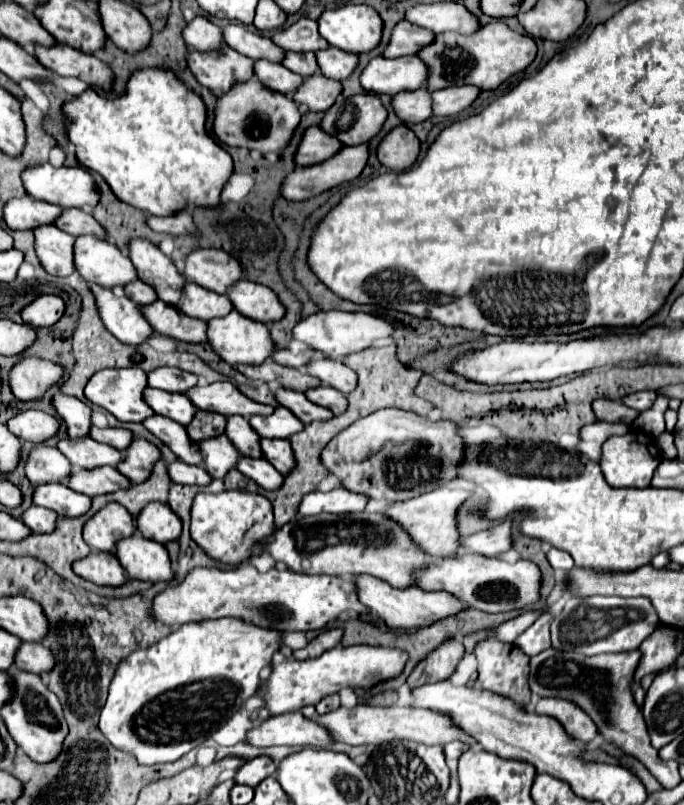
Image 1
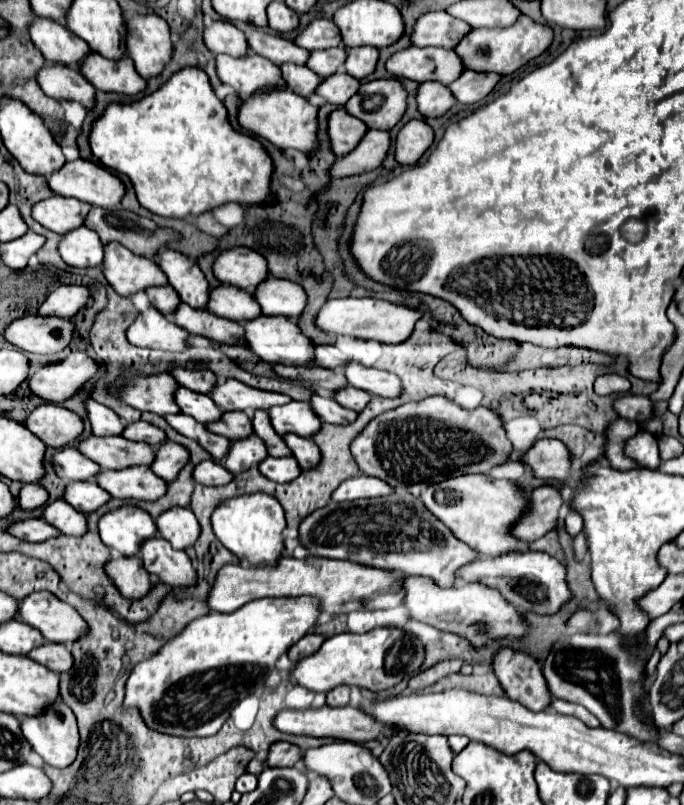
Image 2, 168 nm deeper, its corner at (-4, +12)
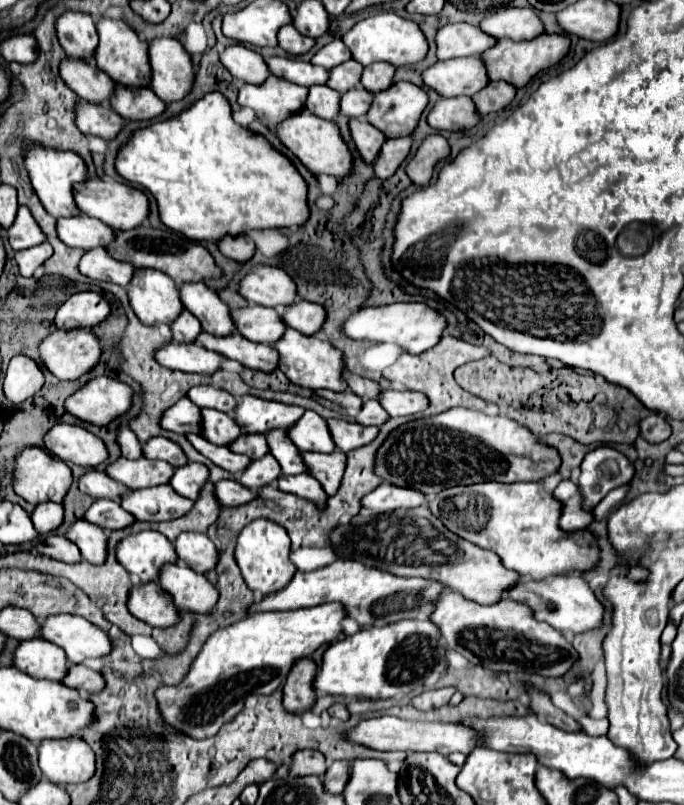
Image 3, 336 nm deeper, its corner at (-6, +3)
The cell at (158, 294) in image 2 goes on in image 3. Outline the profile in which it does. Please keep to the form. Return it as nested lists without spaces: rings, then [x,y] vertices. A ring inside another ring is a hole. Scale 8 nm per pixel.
[[[184,309],[176,317],[176,321],[170,323],[170,329],[172,329],[174,341],[182,343],[182,341],[194,341],[194,337],[200,333],[202,327],[200,327],[200,321],[188,309]]]

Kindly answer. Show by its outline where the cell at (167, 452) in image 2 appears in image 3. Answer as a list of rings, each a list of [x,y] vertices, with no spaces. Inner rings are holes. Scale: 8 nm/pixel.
[[[188,461],[186,465],[180,465],[174,469],[174,477],[170,479],[170,485],[176,493],[194,499],[198,497],[198,489],[204,485],[208,479],[208,469],[202,463]]]

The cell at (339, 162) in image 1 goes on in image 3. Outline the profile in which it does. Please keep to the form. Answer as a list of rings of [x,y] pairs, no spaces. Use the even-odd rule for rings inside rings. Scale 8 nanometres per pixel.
[[[400,137],[400,139],[386,139],[378,157],[374,159],[374,175],[376,179],[388,179],[396,173],[396,169],[400,167],[400,163],[406,159],[408,151],[410,151],[410,137]]]

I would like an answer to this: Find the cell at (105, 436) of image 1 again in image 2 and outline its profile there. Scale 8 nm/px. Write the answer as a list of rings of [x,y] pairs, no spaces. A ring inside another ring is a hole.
[[[148,422],[128,424],[124,428],[124,434],[122,436],[128,438],[128,440],[134,440],[134,442],[146,442],[150,446],[160,446],[160,444],[164,444],[164,440],[168,440],[166,434],[160,428],[148,424]]]

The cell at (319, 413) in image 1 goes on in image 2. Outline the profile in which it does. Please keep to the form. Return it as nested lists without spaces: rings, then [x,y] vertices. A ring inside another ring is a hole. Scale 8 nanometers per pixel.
[[[318,394],[312,396],[310,404],[312,404],[314,412],[318,414],[318,418],[328,424],[352,424],[352,420],[356,420],[356,416],[358,416],[358,412],[348,410],[348,408],[340,406],[338,402],[334,402],[330,398],[322,398]]]

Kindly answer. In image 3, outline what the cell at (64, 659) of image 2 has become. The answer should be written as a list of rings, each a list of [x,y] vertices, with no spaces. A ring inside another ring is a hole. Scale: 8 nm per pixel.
[[[68,665],[62,683],[78,689],[80,693],[96,693],[98,689],[102,689],[102,675],[84,665]]]

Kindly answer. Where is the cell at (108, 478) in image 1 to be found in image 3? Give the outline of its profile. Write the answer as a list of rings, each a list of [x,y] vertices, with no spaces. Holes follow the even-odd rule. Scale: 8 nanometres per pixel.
[[[156,485],[128,491],[120,497],[120,505],[140,521],[168,521],[182,517],[190,509],[192,499],[174,493],[170,485]]]

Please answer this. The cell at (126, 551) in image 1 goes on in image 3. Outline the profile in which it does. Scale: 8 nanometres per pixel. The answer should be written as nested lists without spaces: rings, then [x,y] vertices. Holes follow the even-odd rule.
[[[176,563],[162,565],[158,583],[172,595],[178,609],[208,613],[214,607],[214,601],[218,601],[216,587],[204,575],[194,573],[190,567]]]

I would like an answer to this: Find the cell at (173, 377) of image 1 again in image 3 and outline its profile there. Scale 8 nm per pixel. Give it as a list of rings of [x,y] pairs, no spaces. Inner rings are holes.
[[[196,385],[196,387],[192,387],[188,391],[188,397],[198,407],[218,409],[218,411],[228,413],[228,415],[234,413],[236,399],[228,391],[224,391],[224,389],[218,389],[218,387],[212,387],[212,385]]]

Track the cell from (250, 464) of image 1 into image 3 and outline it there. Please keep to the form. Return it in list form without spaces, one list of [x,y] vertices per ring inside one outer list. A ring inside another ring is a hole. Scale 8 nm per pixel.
[[[300,473],[300,475],[280,475],[276,479],[276,487],[280,491],[294,493],[294,495],[306,497],[310,501],[326,501],[324,489],[308,473]]]

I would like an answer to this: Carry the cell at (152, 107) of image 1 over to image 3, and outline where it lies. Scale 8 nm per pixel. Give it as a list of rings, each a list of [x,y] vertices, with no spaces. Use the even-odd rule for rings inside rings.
[[[218,91],[206,93],[194,105],[170,119],[136,129],[130,141],[120,147],[114,167],[126,181],[148,189],[158,203],[160,221],[188,239],[218,241],[218,237],[224,237],[226,233],[292,227],[306,221],[306,183],[296,167],[282,153],[270,147],[262,135],[240,127],[232,119],[228,101]]]

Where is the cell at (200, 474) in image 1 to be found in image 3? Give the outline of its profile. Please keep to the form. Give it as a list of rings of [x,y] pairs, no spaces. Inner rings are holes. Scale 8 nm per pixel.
[[[222,479],[222,481],[214,483],[214,497],[216,497],[216,501],[220,501],[220,505],[242,505],[250,497],[254,497],[254,491],[246,489],[244,485],[240,485],[236,481]]]

